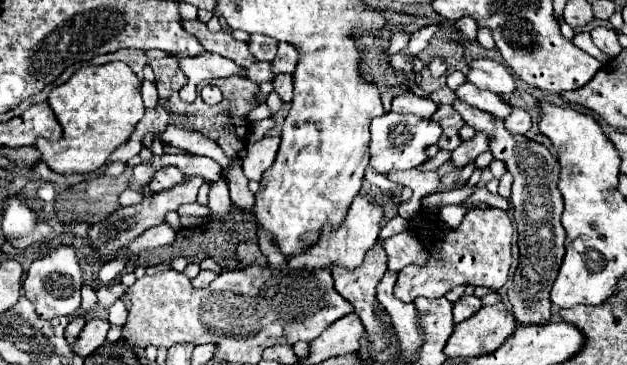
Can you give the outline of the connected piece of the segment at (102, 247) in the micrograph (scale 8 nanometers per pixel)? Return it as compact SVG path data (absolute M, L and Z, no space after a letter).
M187 176L183 184L167 190L167 192L157 192L149 198L143 198L141 204L137 206L127 206L127 208L117 208L111 216L107 216L107 220L91 226L89 230L89 242L91 242L91 248L95 250L95 254L99 254L99 260L113 260L119 256L121 250L127 250L127 246L137 238L141 236L147 228L155 226L155 224L161 224L165 220L165 214L171 212L171 210L177 210L181 204L187 204L187 202L195 202L197 198L197 190L199 186L203 184L203 178L201 176Z

